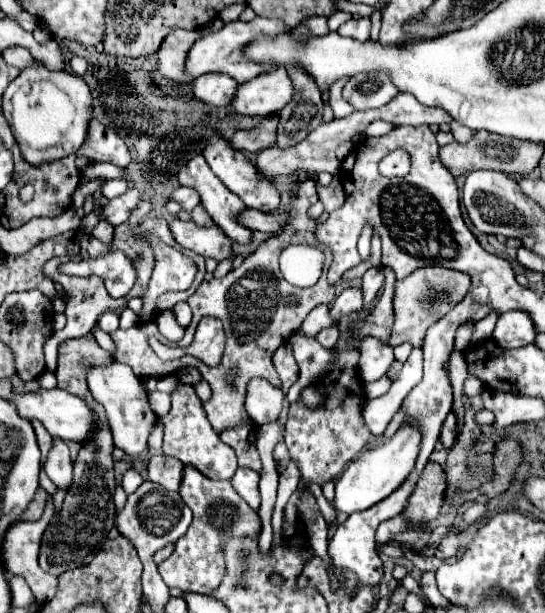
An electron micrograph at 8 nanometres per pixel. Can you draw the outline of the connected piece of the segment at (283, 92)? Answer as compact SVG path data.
M275 69L241 83L231 99L231 107L239 115L265 117L275 111L281 111L289 99L291 79L285 69Z

